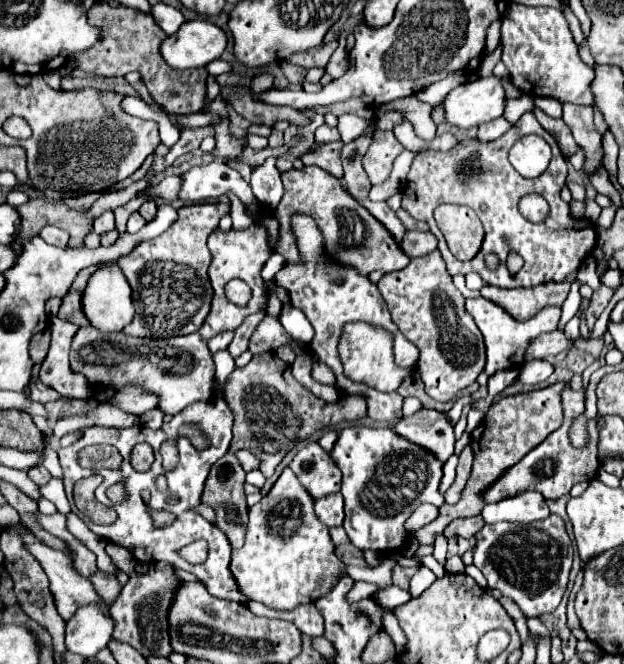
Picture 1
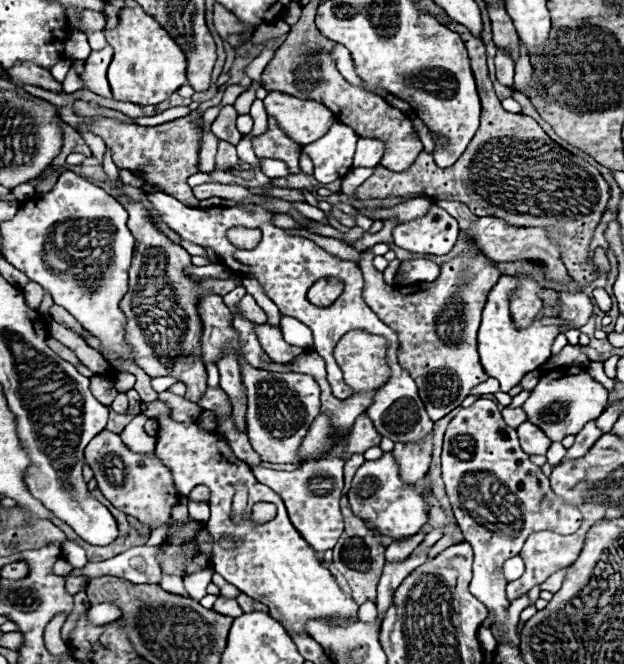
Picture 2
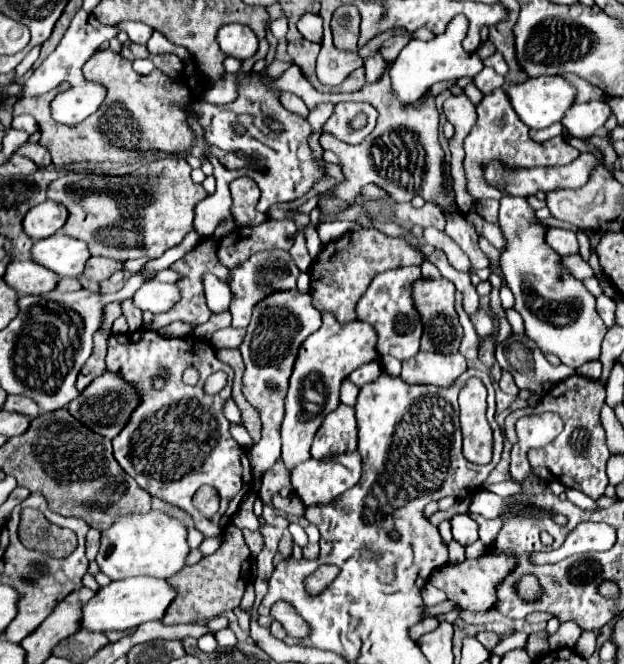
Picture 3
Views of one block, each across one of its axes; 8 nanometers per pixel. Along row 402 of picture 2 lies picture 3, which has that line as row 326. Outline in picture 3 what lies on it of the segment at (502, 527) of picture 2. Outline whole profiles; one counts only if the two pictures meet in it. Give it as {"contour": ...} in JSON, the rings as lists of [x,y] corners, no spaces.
{"contour":[[[478,308],[478,310],[470,316],[470,322],[474,324],[474,330],[476,330],[476,334],[478,334],[478,348],[480,348],[480,346],[484,344],[484,340],[494,334],[494,330],[496,330],[494,324],[496,324],[496,320],[494,320],[492,312]]]}

